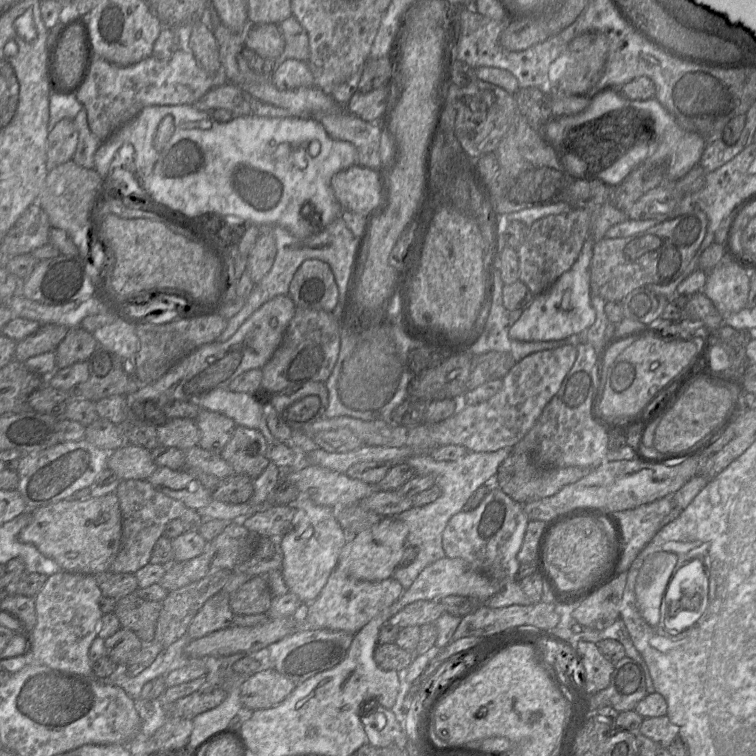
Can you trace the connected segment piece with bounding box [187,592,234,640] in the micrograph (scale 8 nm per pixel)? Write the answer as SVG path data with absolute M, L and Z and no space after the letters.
M221 592L205 602L188 627L189 639L201 638L233 625L234 613L229 604L229 596Z

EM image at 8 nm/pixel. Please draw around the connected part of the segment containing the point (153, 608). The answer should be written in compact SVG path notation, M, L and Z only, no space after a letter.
M130 594L118 600L114 614L122 628L133 631L144 644L148 644L155 639L161 608L161 602L144 600Z

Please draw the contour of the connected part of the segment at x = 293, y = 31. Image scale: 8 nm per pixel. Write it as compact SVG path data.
M294 16L278 24L285 41L282 58L307 62L309 59L309 37L305 28Z

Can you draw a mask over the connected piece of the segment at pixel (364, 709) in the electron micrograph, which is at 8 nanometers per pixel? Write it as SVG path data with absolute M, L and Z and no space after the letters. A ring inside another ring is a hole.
M364 702L361 706L361 721L370 745L406 747L405 728L391 709L378 705L375 712L369 713L369 703Z

